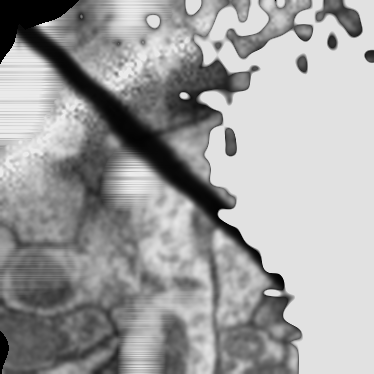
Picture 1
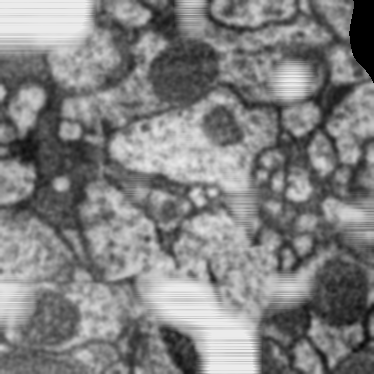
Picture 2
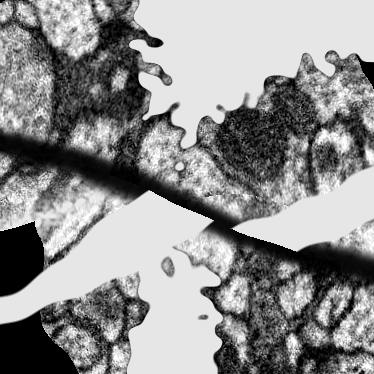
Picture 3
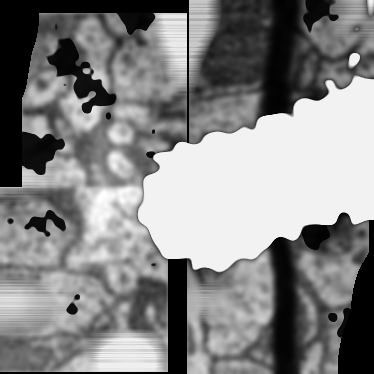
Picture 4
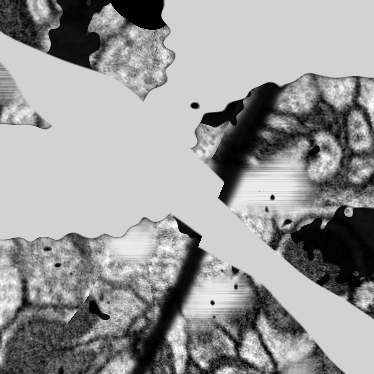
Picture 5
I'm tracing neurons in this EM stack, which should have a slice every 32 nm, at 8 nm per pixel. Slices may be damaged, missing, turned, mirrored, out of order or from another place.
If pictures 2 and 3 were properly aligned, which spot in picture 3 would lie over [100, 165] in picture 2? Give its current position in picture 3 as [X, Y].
[129, 124]

